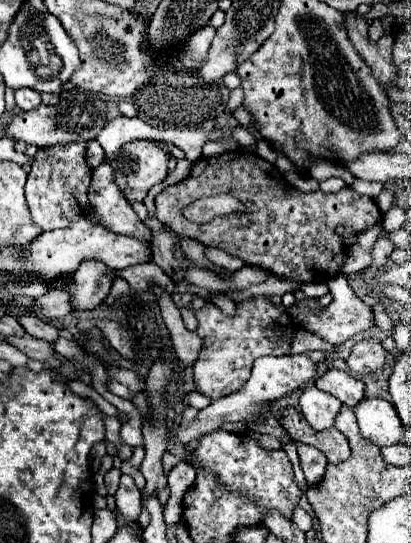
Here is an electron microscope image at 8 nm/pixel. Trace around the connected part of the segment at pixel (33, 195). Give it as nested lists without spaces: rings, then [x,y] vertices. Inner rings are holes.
[[[59,144],[55,148],[37,150],[37,156],[31,164],[31,172],[27,178],[25,196],[27,196],[27,206],[31,210],[33,222],[41,230],[67,228],[67,224],[71,224],[75,216],[83,216],[93,224],[99,224],[87,196],[93,168],[87,164],[85,152],[87,152],[87,144]]]

